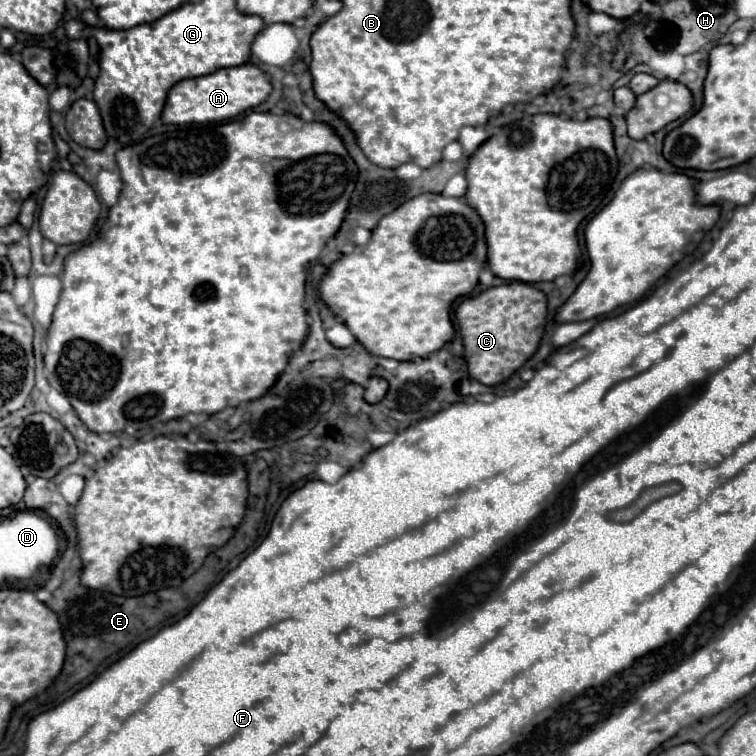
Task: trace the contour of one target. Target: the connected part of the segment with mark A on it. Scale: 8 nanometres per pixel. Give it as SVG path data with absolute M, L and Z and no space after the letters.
M244 63L230 69L218 69L210 75L178 81L166 97L162 109L162 123L186 125L186 123L220 123L238 117L240 113L258 107L270 95L272 85L266 75L252 63Z

